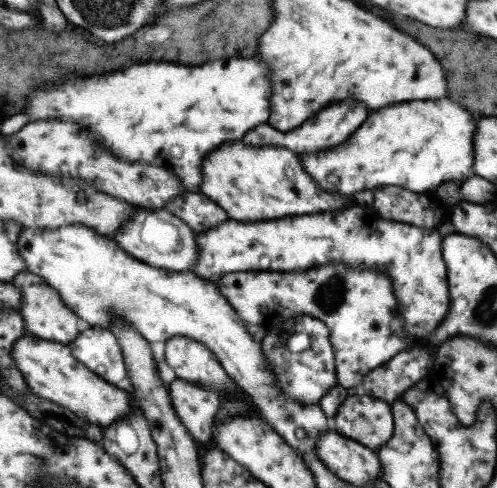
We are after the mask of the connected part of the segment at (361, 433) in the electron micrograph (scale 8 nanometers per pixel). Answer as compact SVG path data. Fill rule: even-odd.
M362 392L347 396L335 417L335 431L372 451L383 446L393 435L390 404Z

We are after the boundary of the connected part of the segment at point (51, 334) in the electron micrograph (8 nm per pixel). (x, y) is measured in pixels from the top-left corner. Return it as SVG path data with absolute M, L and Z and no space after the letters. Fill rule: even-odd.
M28 270L27 272L21 272L15 278L13 284L23 291L21 315L26 320L27 330L31 334L45 340L58 341L66 345L70 345L73 340L79 338L86 324L81 320L78 313L63 300L59 290L53 288L42 276Z

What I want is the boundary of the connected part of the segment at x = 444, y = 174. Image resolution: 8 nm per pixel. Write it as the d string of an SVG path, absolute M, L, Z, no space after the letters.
M446 96L431 100L413 100L391 104L391 106L379 108L377 112L369 114L371 120L363 124L347 138L347 144L339 144L339 148L333 148L329 152L317 152L307 154L301 160L305 162L307 172L311 172L313 180L319 184L319 188L325 190L337 190L345 195L351 195L359 190L373 190L375 186L401 186L411 192L432 194L437 184L445 182L457 182L461 184L465 179L473 175L473 132L475 122L479 118L476 112L469 112L463 105L455 104Z

